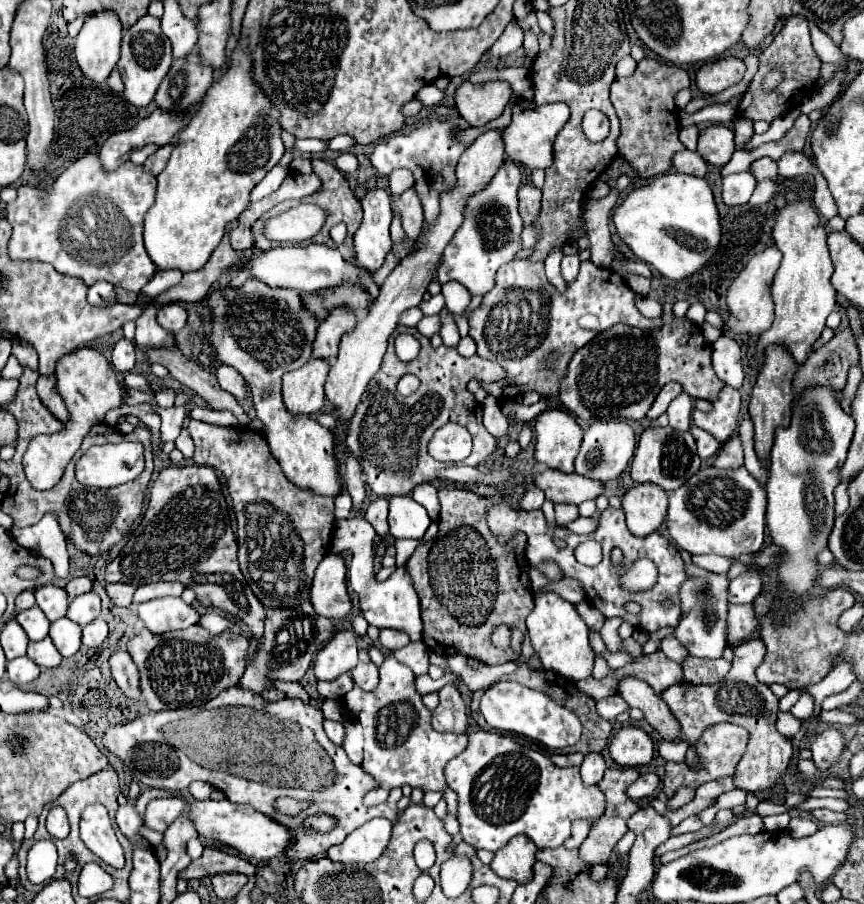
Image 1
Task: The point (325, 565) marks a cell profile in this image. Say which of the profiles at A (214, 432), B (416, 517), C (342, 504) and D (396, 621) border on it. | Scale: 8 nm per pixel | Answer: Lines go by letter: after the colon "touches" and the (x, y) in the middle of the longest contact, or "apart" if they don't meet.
A: touches (314, 573)
B: apart
C: apart
D: touches (347, 581)

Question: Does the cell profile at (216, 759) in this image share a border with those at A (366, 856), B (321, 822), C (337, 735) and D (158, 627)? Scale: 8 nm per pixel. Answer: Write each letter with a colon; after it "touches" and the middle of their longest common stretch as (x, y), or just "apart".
A: touches (357, 828)
B: touches (319, 831)
C: touches (328, 736)
D: apart

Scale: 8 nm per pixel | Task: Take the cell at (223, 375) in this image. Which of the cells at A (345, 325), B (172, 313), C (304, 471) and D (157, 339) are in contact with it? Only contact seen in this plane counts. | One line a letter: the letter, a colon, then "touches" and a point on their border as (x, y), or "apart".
A: apart
B: apart
C: touches (239, 372)
D: apart

